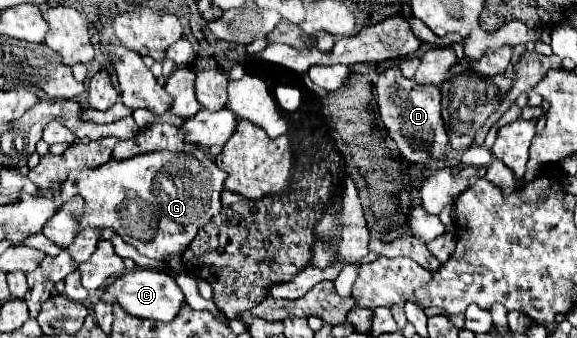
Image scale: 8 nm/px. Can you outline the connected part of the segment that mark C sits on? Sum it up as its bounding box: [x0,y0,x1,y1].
[103,270,183,322]

